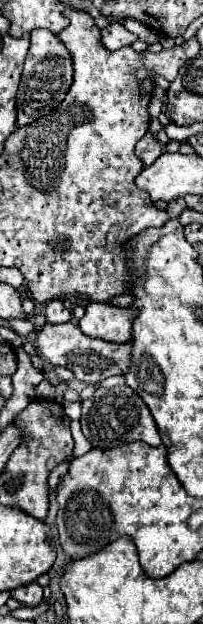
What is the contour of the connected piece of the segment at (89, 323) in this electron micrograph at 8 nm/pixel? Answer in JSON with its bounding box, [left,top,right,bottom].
[79,303,135,343]

